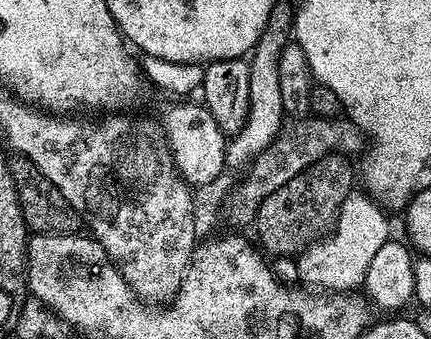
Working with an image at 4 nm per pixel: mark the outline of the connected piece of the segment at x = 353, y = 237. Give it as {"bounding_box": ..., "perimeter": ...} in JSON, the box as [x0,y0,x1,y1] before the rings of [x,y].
{"bounding_box":[297,190,387,294],"perimeter":[[[361,190],[350,192],[348,198],[344,198],[344,206],[340,206],[338,223],[333,231],[310,245],[297,257],[301,283],[307,289],[321,290],[326,294],[350,294],[361,289],[363,284],[358,280],[358,268],[362,268],[362,236],[374,236],[374,220],[383,220],[385,217],[387,213],[384,208],[381,208],[372,197],[365,196]]]}

